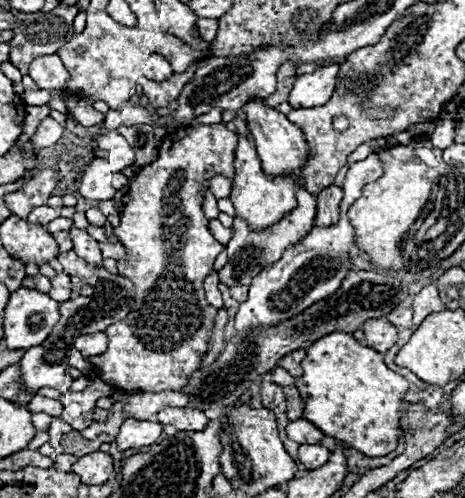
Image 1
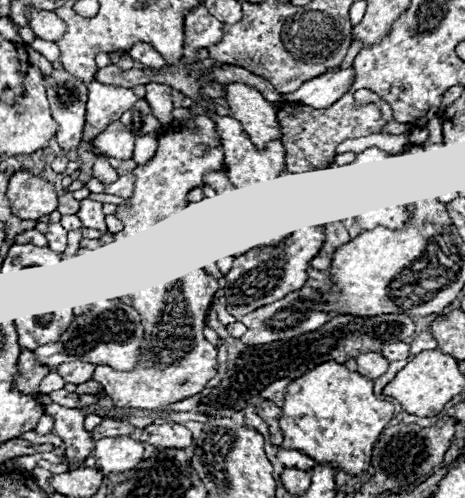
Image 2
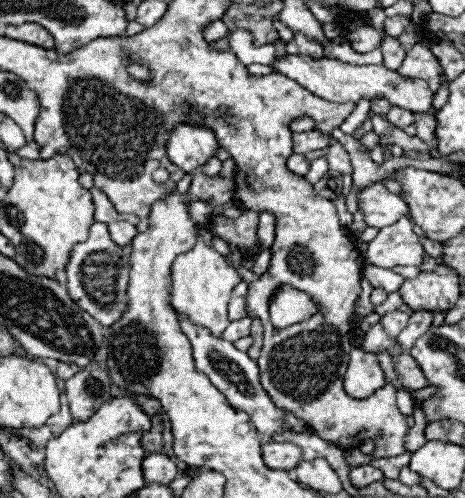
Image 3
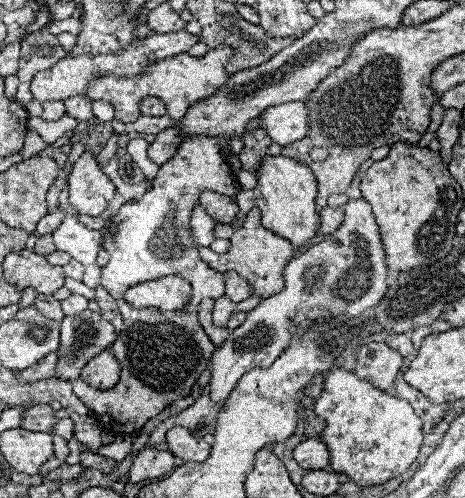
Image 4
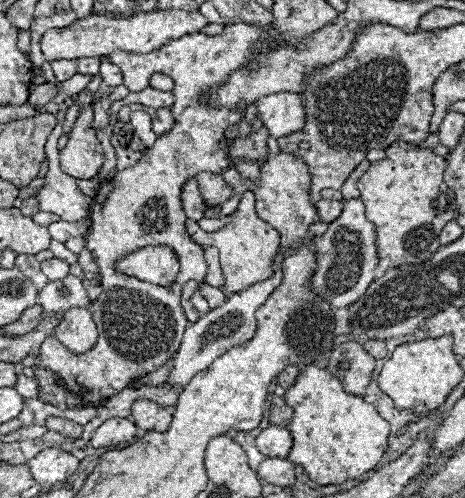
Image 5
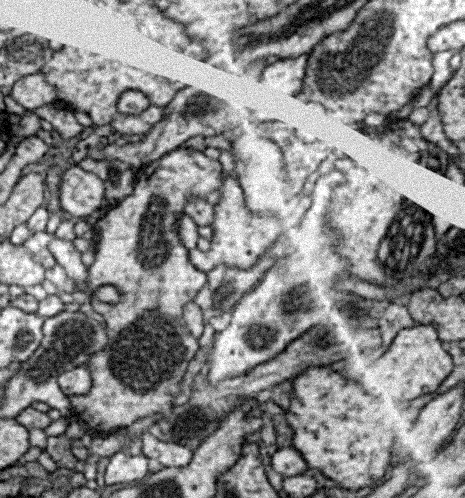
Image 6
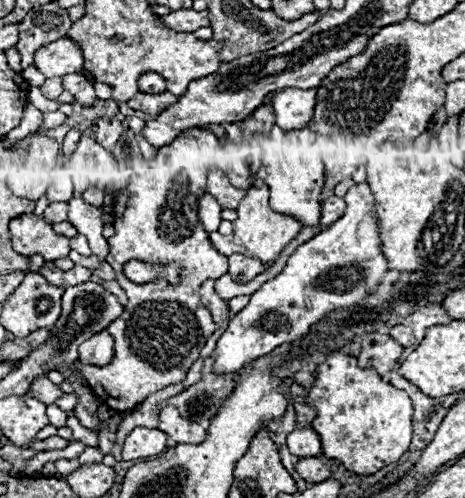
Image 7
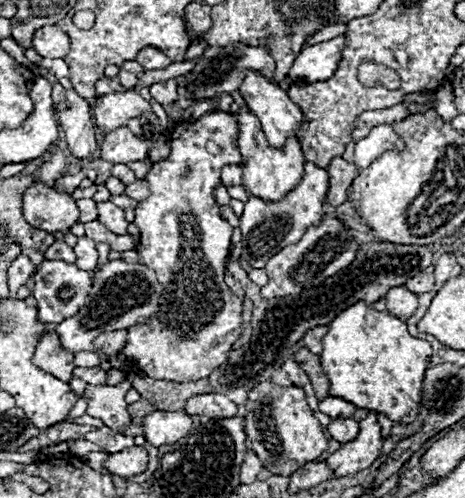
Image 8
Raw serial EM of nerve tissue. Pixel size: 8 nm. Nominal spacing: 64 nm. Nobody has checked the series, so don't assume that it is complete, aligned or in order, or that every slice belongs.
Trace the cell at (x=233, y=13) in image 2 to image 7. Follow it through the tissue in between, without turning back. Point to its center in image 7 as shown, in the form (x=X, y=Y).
(x=189, y=21)

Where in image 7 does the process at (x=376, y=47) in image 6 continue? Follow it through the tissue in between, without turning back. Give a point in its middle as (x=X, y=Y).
(x=390, y=92)

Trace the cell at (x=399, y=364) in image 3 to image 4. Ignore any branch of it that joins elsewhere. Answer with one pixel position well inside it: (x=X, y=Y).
(x=47, y=367)

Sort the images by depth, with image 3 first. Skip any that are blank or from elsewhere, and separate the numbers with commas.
3, 5, 4, 7, 6, 1, 8, 2

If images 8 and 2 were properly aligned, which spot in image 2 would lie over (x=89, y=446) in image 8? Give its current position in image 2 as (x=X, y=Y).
(x=43, y=464)

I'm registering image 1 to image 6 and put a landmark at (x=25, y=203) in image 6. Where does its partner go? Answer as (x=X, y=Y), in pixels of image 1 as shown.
(x=40, y=187)

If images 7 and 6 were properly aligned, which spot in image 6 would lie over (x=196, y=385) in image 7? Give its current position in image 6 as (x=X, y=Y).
(x=178, y=407)

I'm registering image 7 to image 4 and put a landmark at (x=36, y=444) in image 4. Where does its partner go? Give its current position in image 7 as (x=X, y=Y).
(x=31, y=414)

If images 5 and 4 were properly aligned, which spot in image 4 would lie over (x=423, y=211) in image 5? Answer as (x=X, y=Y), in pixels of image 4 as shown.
(x=432, y=205)

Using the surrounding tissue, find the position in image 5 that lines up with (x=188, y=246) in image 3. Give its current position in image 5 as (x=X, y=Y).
(x=266, y=216)

